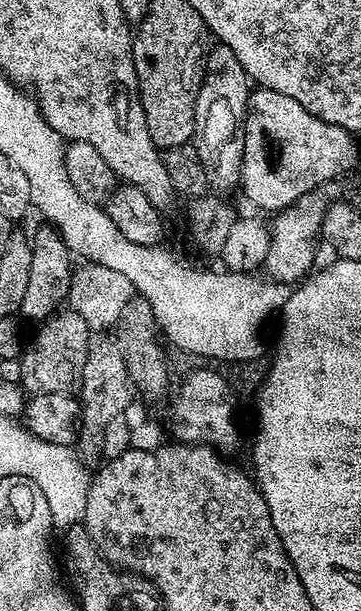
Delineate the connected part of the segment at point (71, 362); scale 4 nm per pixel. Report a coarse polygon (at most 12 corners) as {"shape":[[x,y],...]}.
{"shape":[[72,310],[40,325],[19,359],[29,394],[80,381],[90,328]]}

